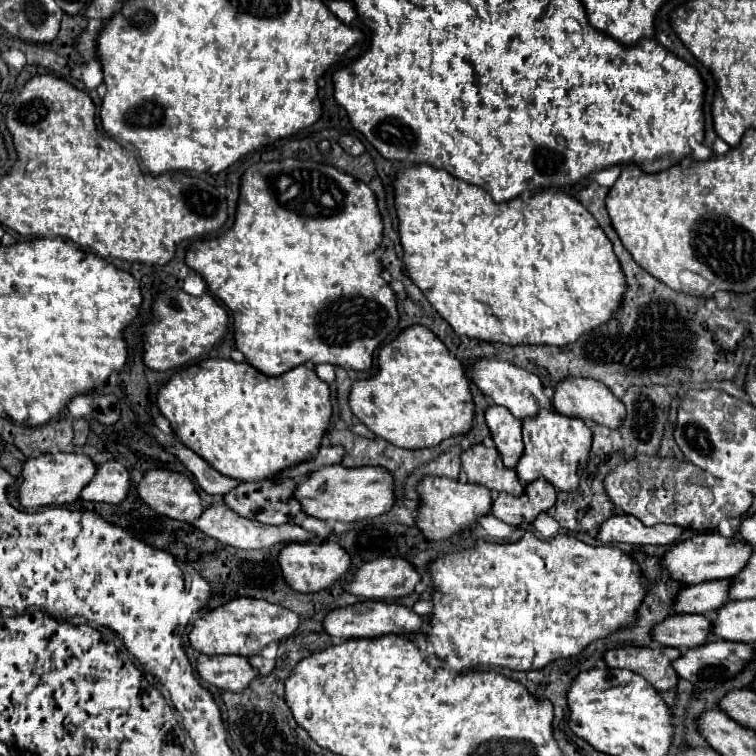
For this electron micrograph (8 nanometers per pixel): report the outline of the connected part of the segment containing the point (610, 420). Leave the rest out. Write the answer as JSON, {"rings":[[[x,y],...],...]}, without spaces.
{"rings":[[[568,377],[568,379],[560,381],[554,389],[552,403],[554,403],[554,409],[562,415],[576,417],[582,421],[594,421],[608,429],[620,429],[622,421],[626,417],[626,409],[622,405],[622,401],[604,383],[600,383],[596,379],[586,379],[586,377]]]}

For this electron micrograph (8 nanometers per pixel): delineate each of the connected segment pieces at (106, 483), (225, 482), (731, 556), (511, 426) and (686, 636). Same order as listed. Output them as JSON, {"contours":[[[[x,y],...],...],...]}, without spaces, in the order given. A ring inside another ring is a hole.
{"contours":[[[[108,461],[98,465],[98,473],[82,489],[80,497],[86,501],[102,501],[118,505],[122,503],[130,493],[130,473],[128,469],[118,461]]],[[[176,443],[174,447],[168,447],[168,451],[172,451],[194,473],[198,485],[210,495],[224,495],[224,493],[228,493],[230,489],[234,489],[240,483],[240,481],[236,481],[232,477],[220,475],[200,455],[196,455],[194,451],[190,451],[188,447],[184,447],[180,443]]],[[[700,533],[692,539],[686,539],[664,553],[662,565],[670,571],[670,575],[686,585],[690,583],[704,583],[712,579],[730,579],[736,577],[750,561],[754,551],[750,545],[742,543],[738,537],[724,537],[720,533]]],[[[498,405],[488,407],[486,423],[504,465],[514,469],[518,457],[522,457],[522,423],[510,411]]],[[[672,615],[652,629],[652,637],[668,647],[694,649],[708,643],[712,627],[704,615]]]]}

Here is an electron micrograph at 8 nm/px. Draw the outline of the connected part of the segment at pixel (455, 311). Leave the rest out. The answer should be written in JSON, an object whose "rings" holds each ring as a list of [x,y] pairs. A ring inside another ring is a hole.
{"rings":[[[414,165],[400,171],[394,181],[394,187],[396,187],[396,211],[400,219],[400,243],[404,249],[404,269],[408,277],[422,289],[424,297],[442,315],[442,319],[450,323],[456,335],[504,345],[562,347],[568,345],[570,341],[578,341],[582,335],[590,333],[590,329],[598,329],[598,325],[604,325],[606,321],[614,319],[614,313],[618,313],[618,305],[622,305],[622,293],[626,293],[626,279],[622,277],[622,267],[614,257],[610,239],[606,237],[606,233],[602,233],[596,219],[578,199],[558,191],[540,191],[530,197],[516,197],[506,203],[496,203],[490,197],[490,193],[484,191],[482,187],[456,179],[446,169],[436,169],[432,165]]]}

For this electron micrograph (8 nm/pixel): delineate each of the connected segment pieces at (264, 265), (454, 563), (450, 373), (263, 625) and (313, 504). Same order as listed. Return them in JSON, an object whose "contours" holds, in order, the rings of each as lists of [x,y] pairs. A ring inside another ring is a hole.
{"contours":[[[[286,159],[286,161],[252,165],[252,167],[246,169],[246,173],[242,177],[242,185],[240,185],[240,201],[238,201],[234,227],[228,233],[224,233],[216,239],[192,243],[192,247],[188,247],[188,253],[186,253],[186,263],[188,263],[188,267],[198,271],[206,279],[208,287],[210,287],[210,293],[214,297],[218,297],[218,299],[224,297],[222,301],[234,317],[234,329],[236,329],[234,337],[236,337],[238,351],[242,351],[246,361],[250,365],[254,365],[258,371],[262,371],[264,375],[278,375],[278,373],[282,375],[282,373],[286,373],[286,371],[290,371],[298,365],[320,365],[320,363],[330,363],[330,365],[344,367],[344,369],[354,369],[354,371],[370,371],[374,351],[398,327],[396,295],[394,295],[392,287],[388,285],[388,281],[384,281],[384,277],[382,277],[382,271],[384,271],[382,255],[386,253],[386,247],[384,247],[382,239],[384,239],[384,225],[382,225],[382,215],[380,215],[380,209],[378,209],[376,193],[366,183],[362,183],[362,181],[354,179],[352,175],[342,173],[336,167],[326,165],[326,163]],[[302,307],[304,309],[306,307],[310,307],[310,309],[316,307],[318,311],[308,313]]],[[[526,531],[516,543],[476,541],[474,549],[444,555],[430,565],[434,579],[434,611],[430,615],[430,653],[444,659],[454,671],[474,667],[500,667],[510,671],[534,671],[550,661],[576,657],[598,639],[626,629],[638,617],[638,605],[646,597],[636,559],[618,547],[592,547],[570,535],[540,539]]],[[[424,325],[408,327],[398,339],[380,349],[380,371],[364,381],[354,381],[350,391],[350,407],[354,415],[376,435],[402,449],[436,447],[444,439],[466,435],[474,425],[474,399],[470,379],[462,363],[450,355],[448,347]]],[[[238,597],[222,607],[212,609],[202,619],[198,619],[188,639],[192,647],[204,655],[242,655],[250,659],[270,643],[274,641],[278,643],[284,637],[290,637],[298,629],[298,625],[300,625],[300,617],[290,609],[272,605],[264,599]]],[[[330,465],[314,471],[308,481],[296,487],[296,497],[302,503],[306,515],[322,521],[362,521],[380,517],[396,505],[394,479],[384,469],[346,469],[342,465]]]]}

